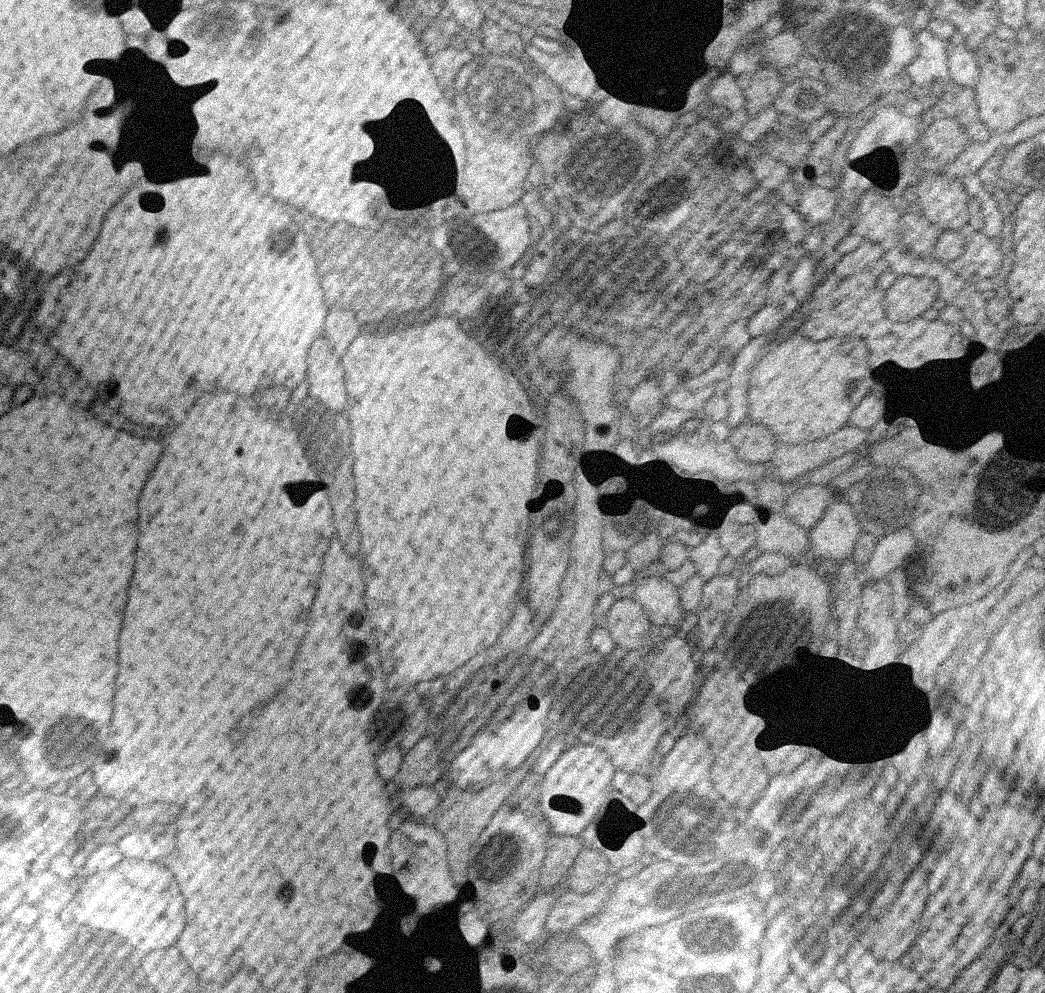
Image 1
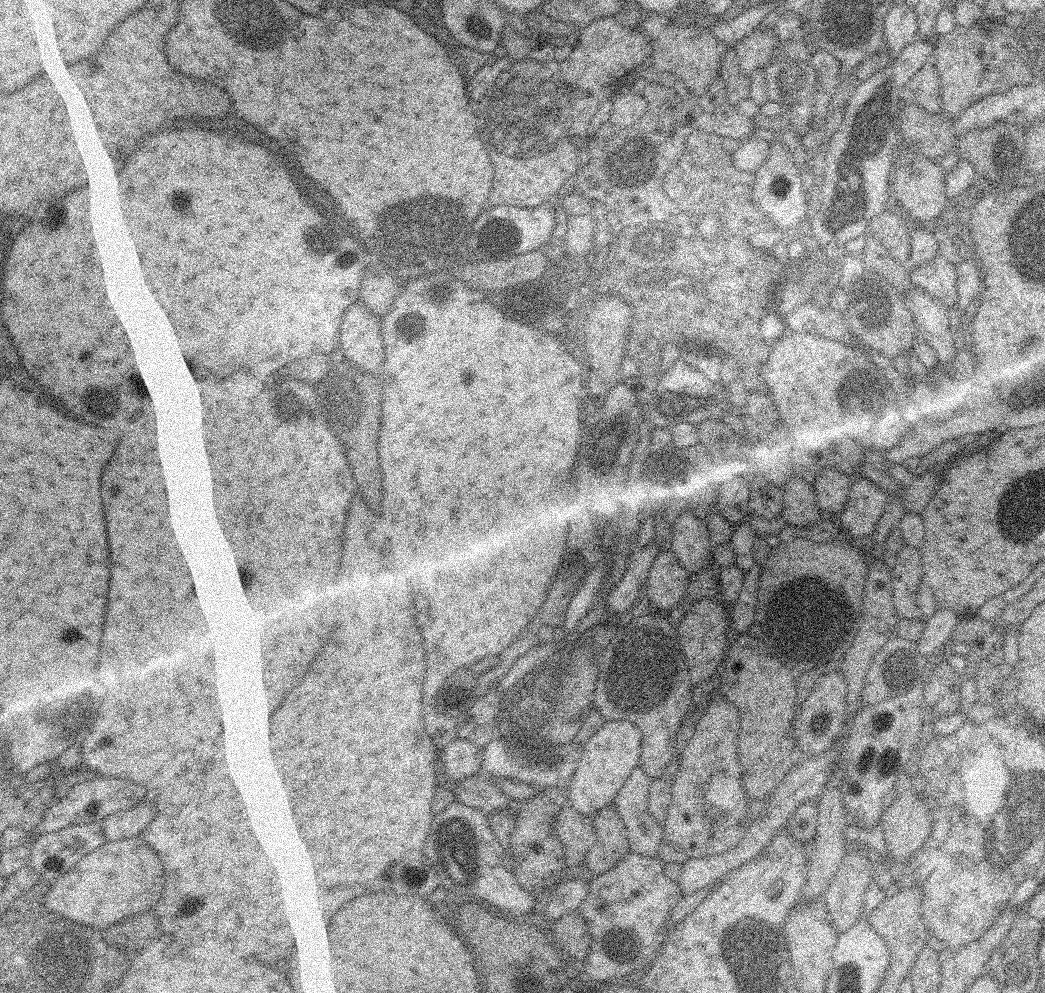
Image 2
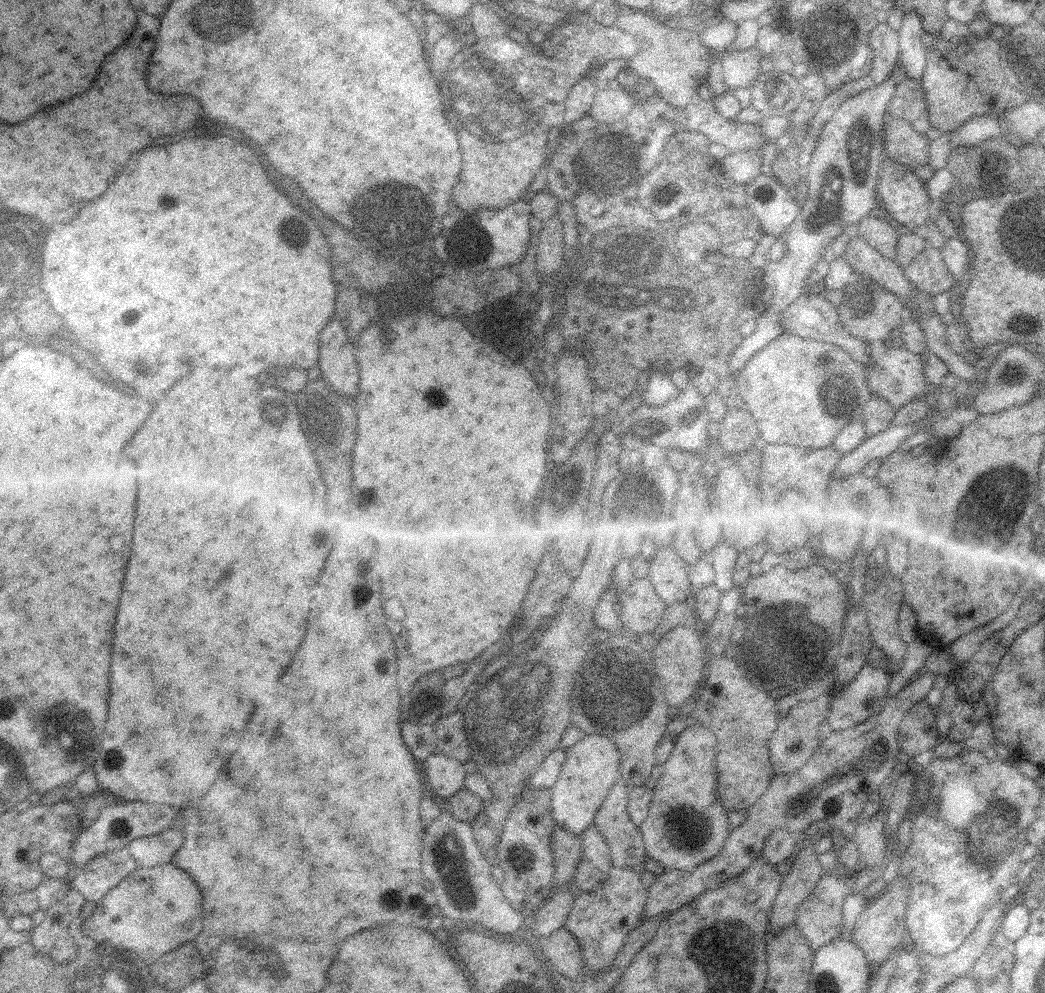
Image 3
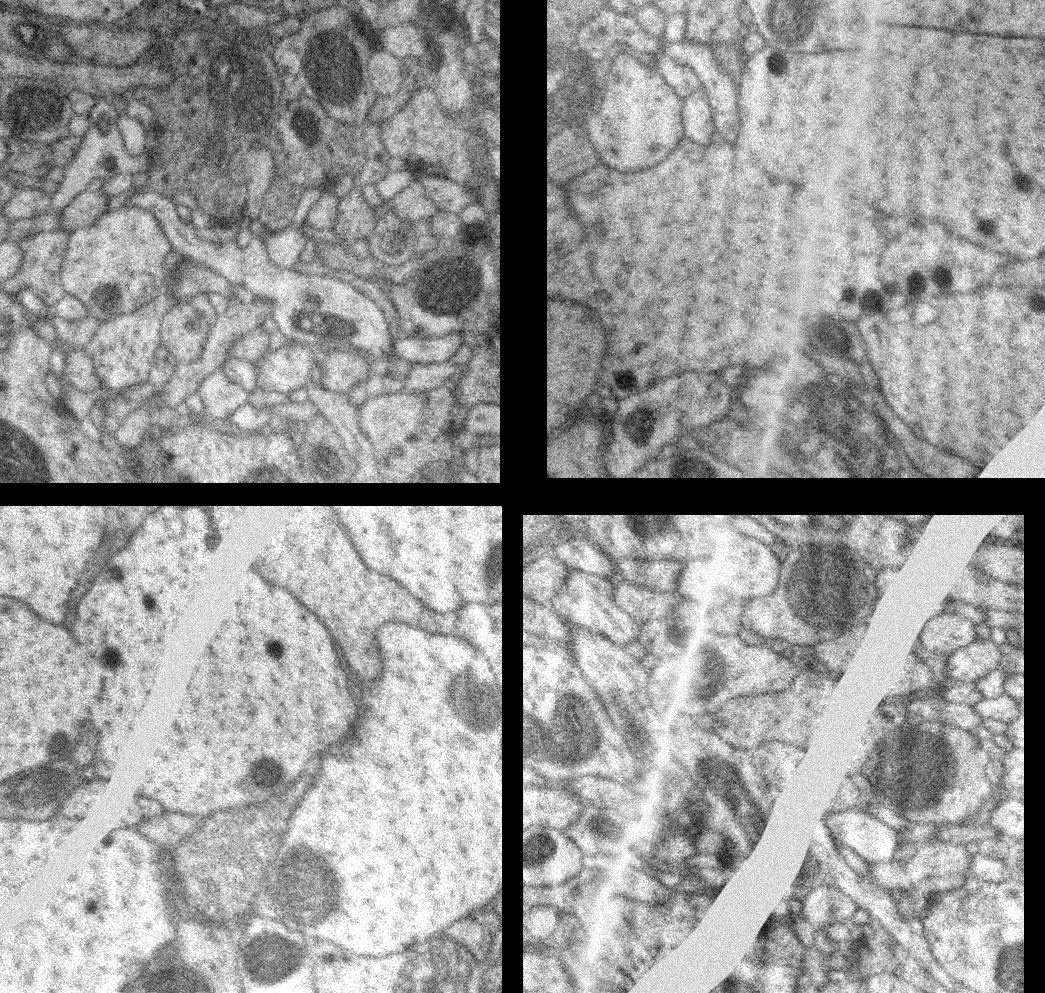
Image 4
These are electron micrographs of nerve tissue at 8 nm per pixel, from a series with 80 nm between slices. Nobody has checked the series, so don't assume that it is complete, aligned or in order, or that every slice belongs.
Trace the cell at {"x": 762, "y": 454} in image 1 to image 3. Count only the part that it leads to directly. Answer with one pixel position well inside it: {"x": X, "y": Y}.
{"x": 739, "y": 433}

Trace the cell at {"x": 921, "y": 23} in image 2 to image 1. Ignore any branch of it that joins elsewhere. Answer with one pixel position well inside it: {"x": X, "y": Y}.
{"x": 964, "y": 69}

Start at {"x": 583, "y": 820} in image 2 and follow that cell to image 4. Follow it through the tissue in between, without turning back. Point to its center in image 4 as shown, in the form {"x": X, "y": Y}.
{"x": 659, "y": 577}

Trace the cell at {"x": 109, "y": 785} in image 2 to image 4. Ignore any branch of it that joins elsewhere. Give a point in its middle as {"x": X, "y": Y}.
{"x": 723, "y": 98}

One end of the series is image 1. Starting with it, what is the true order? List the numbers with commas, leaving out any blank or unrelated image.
1, 4, 3, 2

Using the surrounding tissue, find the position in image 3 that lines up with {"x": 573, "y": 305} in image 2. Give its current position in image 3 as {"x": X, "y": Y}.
{"x": 543, "y": 325}

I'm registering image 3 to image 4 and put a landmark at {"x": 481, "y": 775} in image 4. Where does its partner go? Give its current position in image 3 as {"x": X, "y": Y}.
{"x": 290, "y": 23}

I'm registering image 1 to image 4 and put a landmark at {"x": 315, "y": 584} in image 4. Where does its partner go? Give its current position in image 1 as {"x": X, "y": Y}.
{"x": 96, "y": 175}

